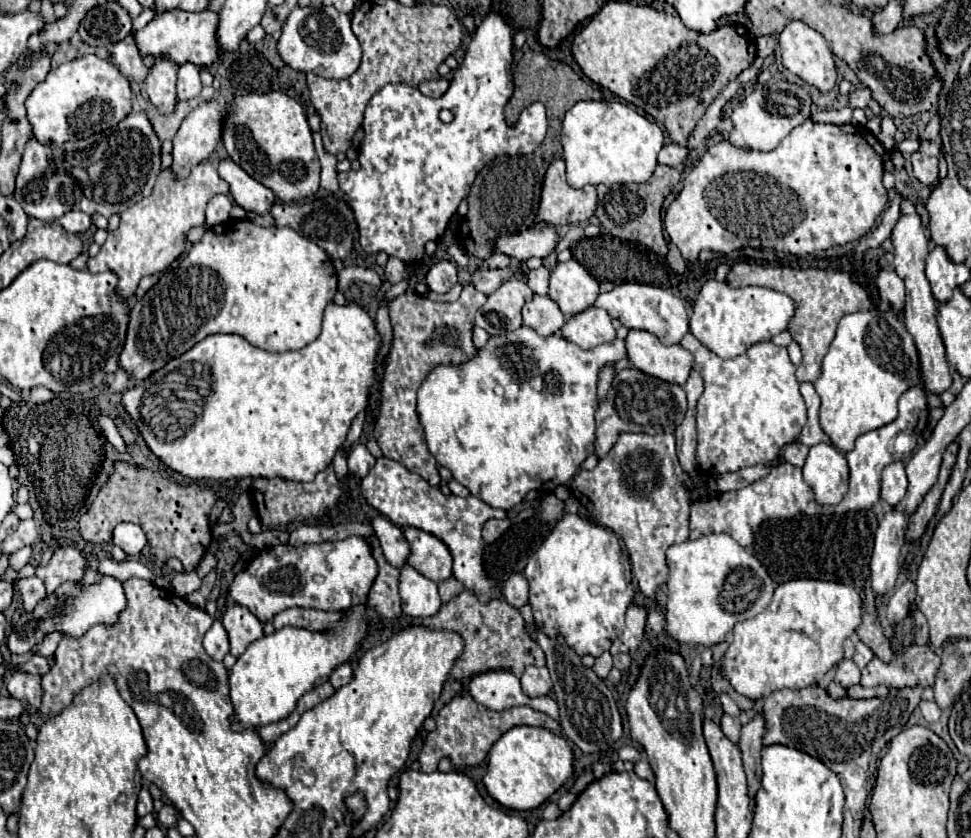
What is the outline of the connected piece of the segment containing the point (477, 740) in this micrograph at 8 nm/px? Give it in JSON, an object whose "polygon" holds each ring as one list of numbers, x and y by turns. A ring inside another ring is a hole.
{"polygon":[[467,689,459,695,455,695,451,699,451,703,447,703,439,711,435,723,437,723,437,729,427,735,423,751,419,755,419,763,421,763,423,773,435,771,443,757,447,757,455,769,479,765,489,755,493,743,515,725,535,725,535,727,545,727,555,733,559,731,559,723,545,713,539,713,531,707,511,707,511,709,497,713,497,711,483,707,481,703,475,703,475,699,471,699,471,693]]}

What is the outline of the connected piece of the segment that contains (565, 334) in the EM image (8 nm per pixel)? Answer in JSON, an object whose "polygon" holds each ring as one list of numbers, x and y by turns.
{"polygon":[[587,307,581,313,571,315,561,327,561,337,577,343,581,349,591,349,601,343,615,339,615,329,607,311,597,307]]}

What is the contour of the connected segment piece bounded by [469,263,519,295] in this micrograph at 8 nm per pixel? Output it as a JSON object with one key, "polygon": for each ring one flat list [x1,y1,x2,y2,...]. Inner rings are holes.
{"polygon":[[511,263,507,269,483,269,483,267,479,267,479,269,475,269,473,273,471,273,471,285,477,289,477,291,481,291,481,293,485,293,485,295,491,295,503,281,507,281,515,271,519,271,519,263]]}

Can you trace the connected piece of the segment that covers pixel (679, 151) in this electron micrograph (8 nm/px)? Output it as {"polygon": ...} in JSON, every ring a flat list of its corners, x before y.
{"polygon":[[669,143,669,145,665,145,665,147,661,149,661,153,659,153,659,163,669,165,669,167,677,167,679,163,685,161,687,155,689,155,689,153,687,153,685,147,675,145,675,143]]}

